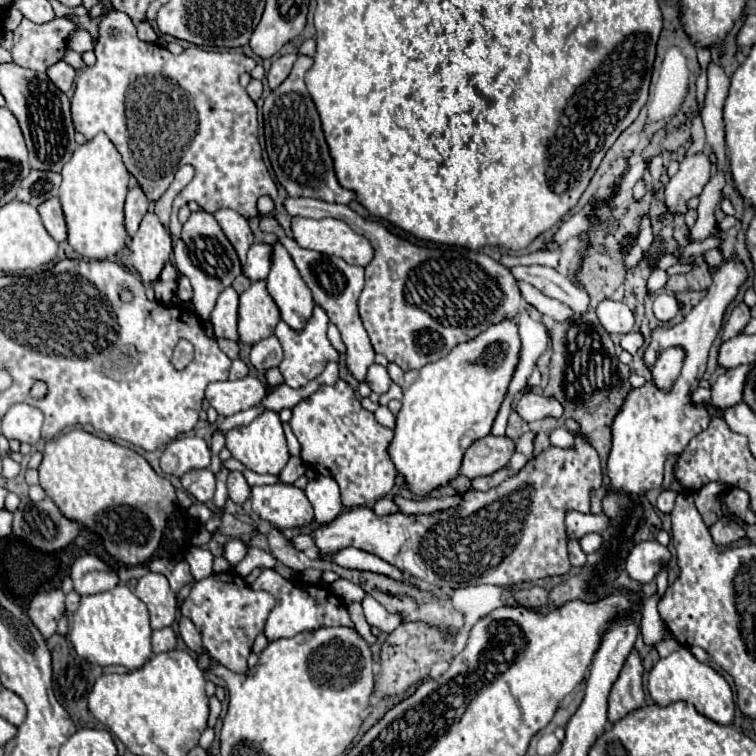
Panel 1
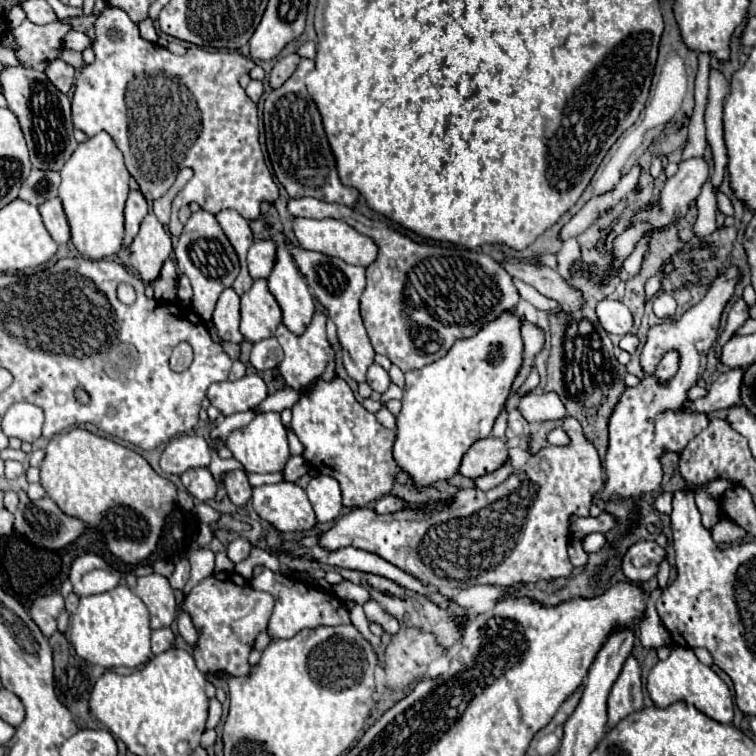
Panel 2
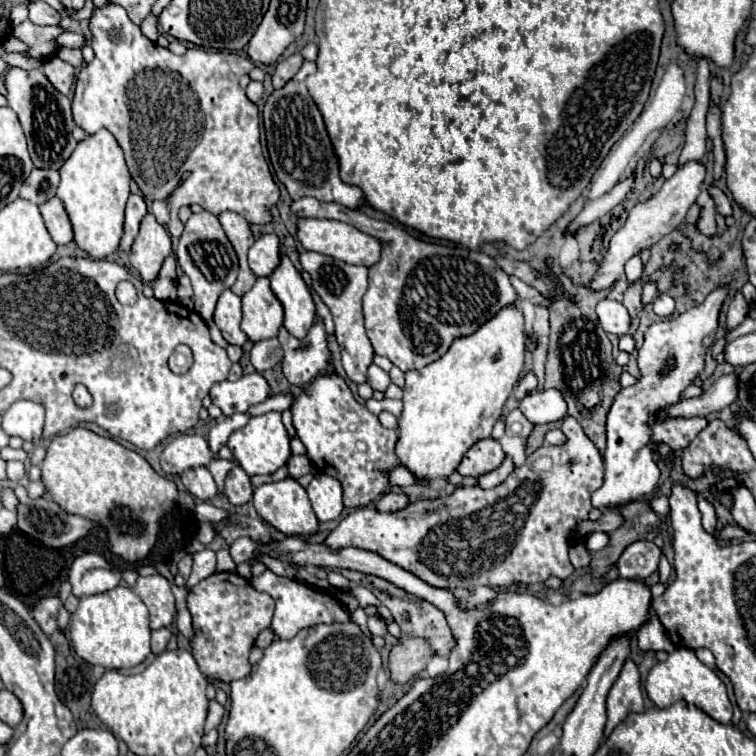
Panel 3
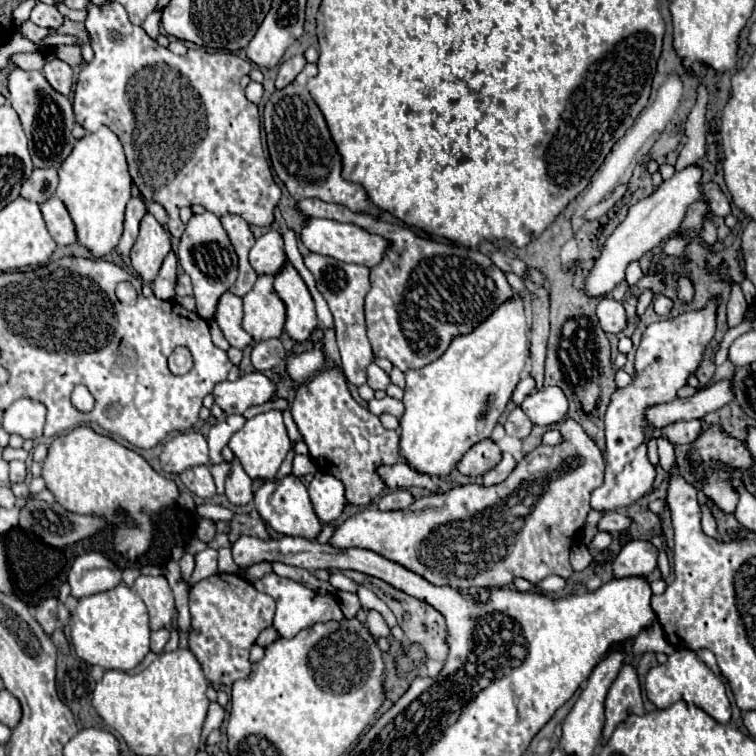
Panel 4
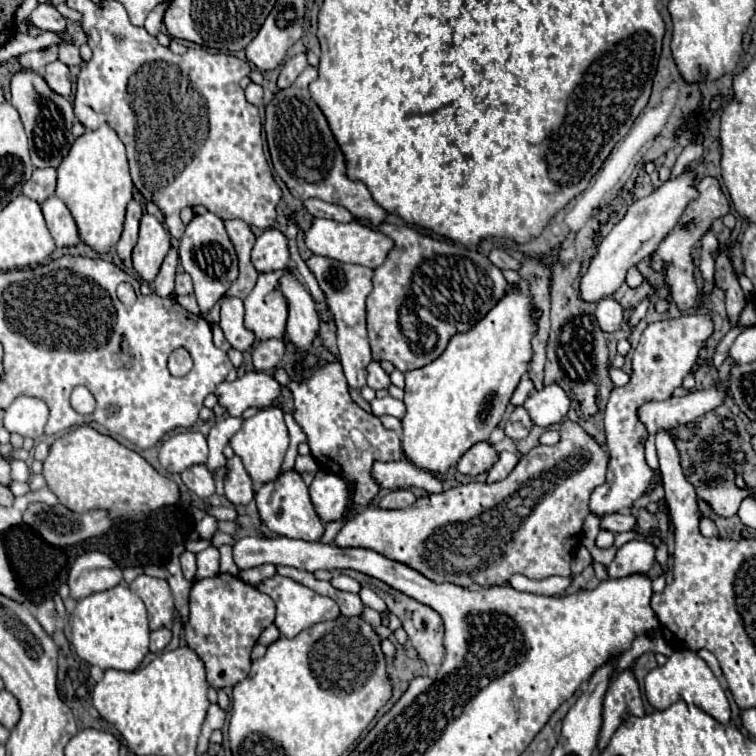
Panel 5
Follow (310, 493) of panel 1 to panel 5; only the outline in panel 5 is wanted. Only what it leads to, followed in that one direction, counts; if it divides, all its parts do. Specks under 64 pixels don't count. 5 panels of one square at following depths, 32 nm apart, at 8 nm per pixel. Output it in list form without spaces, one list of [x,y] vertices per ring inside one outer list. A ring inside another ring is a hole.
[[[316,472],[310,484],[310,498],[322,522],[340,520],[348,506],[348,490],[344,480],[330,472]]]

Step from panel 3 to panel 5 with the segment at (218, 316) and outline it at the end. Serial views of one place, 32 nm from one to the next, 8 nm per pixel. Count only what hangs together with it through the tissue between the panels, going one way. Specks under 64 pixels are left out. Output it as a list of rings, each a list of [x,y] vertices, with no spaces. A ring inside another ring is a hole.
[[[224,296],[220,304],[220,328],[232,348],[244,352],[254,344],[254,334],[244,328],[244,306],[240,298]]]

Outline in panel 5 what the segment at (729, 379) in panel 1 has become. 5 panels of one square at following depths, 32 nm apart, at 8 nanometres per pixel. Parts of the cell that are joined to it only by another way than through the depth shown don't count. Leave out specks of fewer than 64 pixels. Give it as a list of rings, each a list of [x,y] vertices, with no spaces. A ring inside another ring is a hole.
[[[712,386],[708,390],[692,392],[684,398],[670,398],[666,402],[650,402],[642,406],[642,410],[638,412],[638,418],[642,418],[642,424],[648,428],[648,434],[650,434],[646,440],[646,460],[650,468],[654,470],[658,468],[658,458],[654,450],[654,432],[658,432],[660,428],[678,426],[682,422],[692,422],[698,416],[724,404],[724,400],[726,400],[724,390]]]

